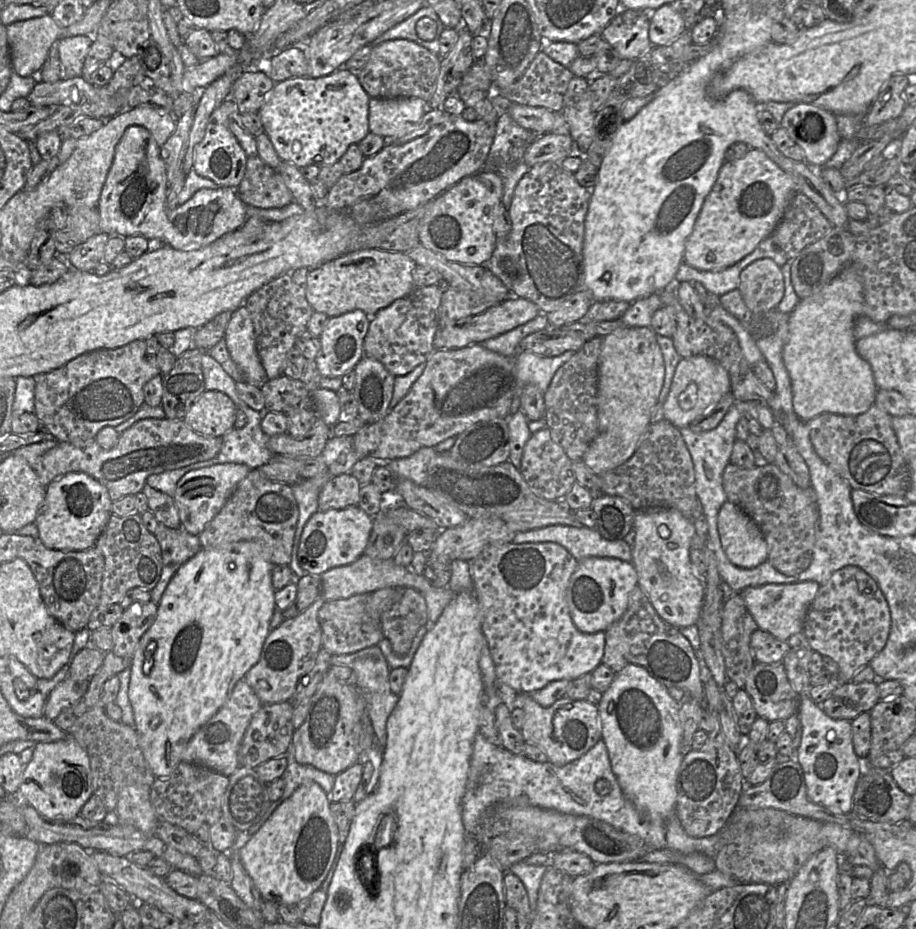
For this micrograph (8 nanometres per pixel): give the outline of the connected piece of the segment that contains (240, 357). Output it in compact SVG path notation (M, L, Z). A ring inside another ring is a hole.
M244 305L233 312L224 338L230 356L243 372L245 381L261 388L269 379L258 355L250 312Z

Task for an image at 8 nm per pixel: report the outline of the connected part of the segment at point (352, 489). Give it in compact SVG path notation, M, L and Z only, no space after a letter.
M340 474L330 479L320 492L318 509L343 509L357 505L362 485L350 474Z

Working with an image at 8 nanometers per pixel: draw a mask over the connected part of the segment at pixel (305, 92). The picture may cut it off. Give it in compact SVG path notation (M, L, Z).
M339 68L317 78L302 76L277 82L259 115L282 161L299 168L312 164L321 168L338 162L351 144L370 132L370 101L356 72Z

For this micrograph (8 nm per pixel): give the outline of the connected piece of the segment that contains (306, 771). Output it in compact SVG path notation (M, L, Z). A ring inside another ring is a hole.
M293 740L286 756L288 766L283 777L285 790L281 795L281 804L285 802L298 787L310 781L318 783L327 794L331 794L336 776L321 771L311 765L298 763L293 755Z

